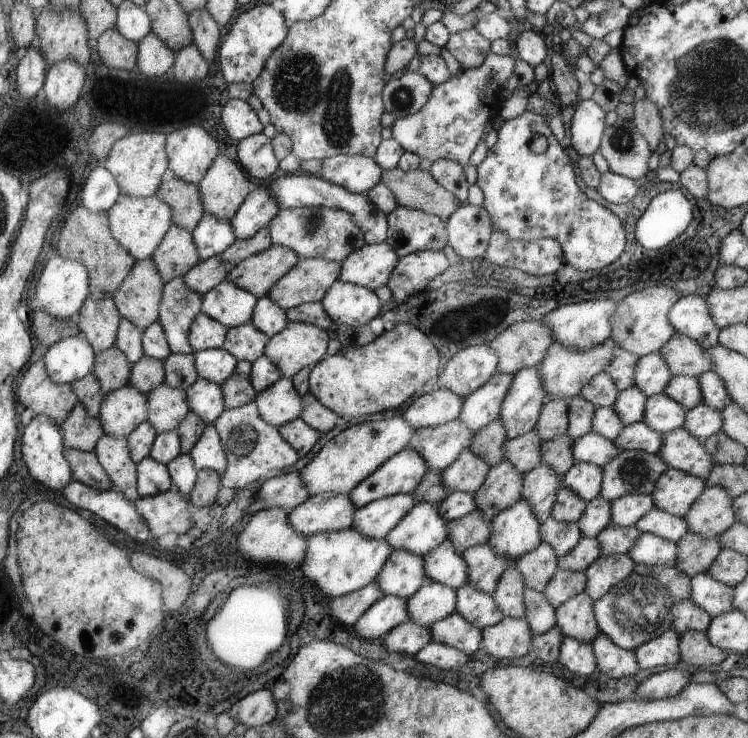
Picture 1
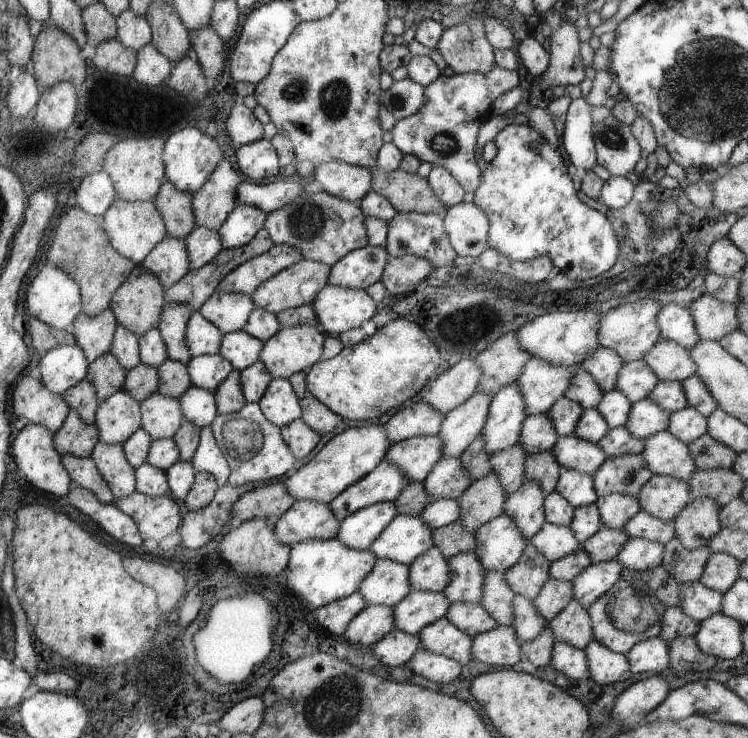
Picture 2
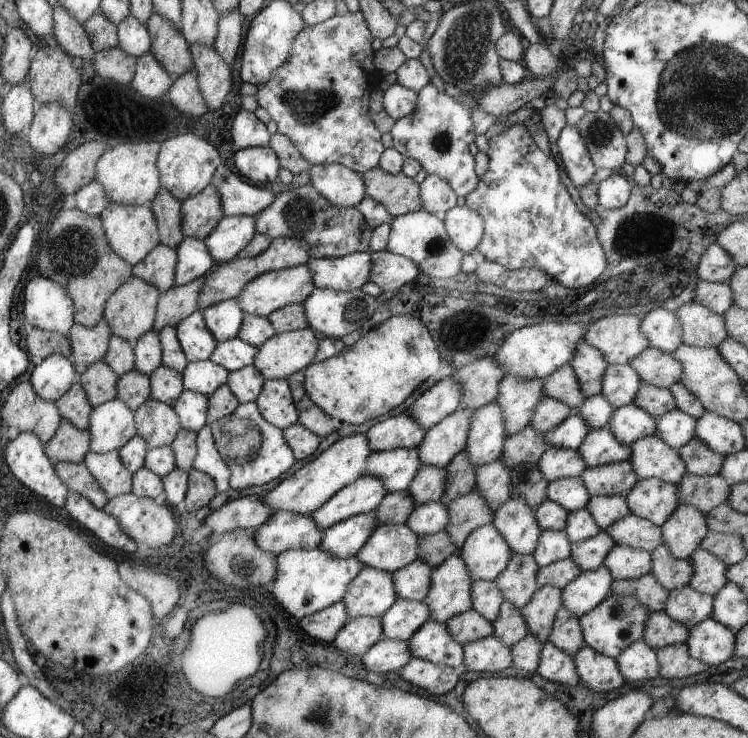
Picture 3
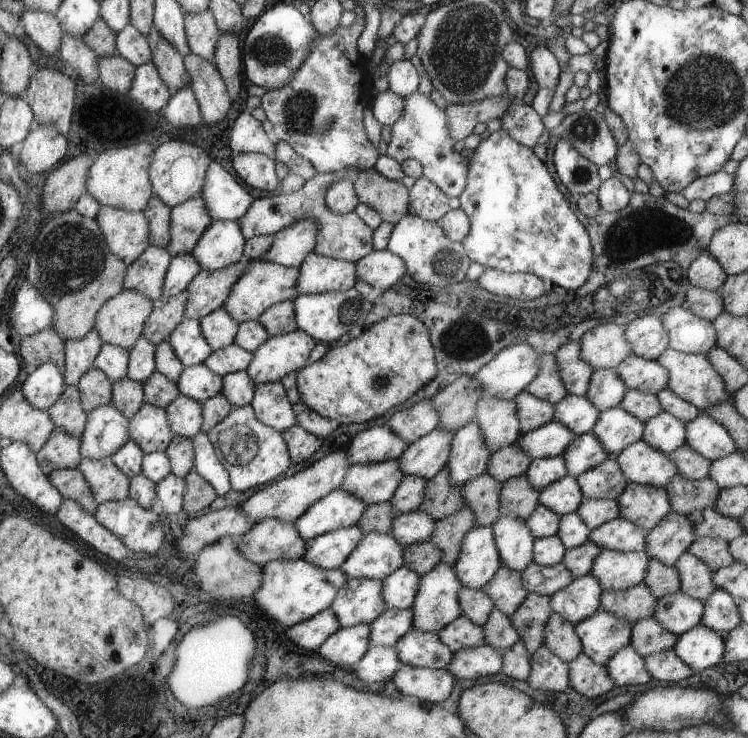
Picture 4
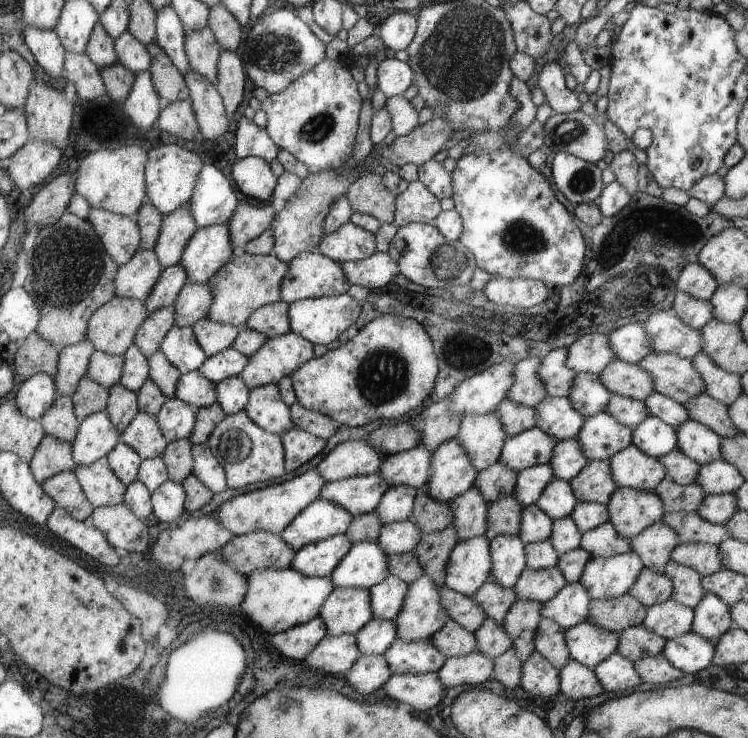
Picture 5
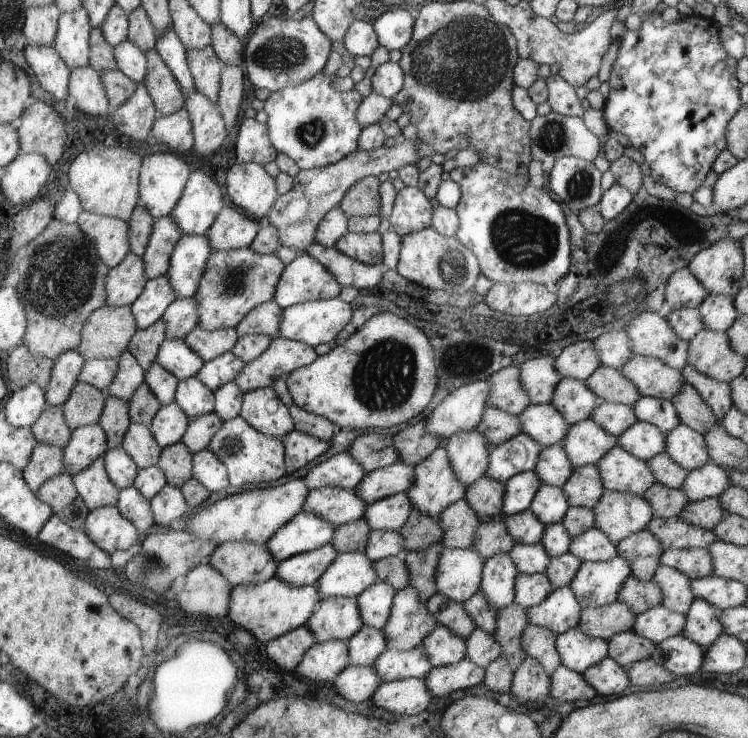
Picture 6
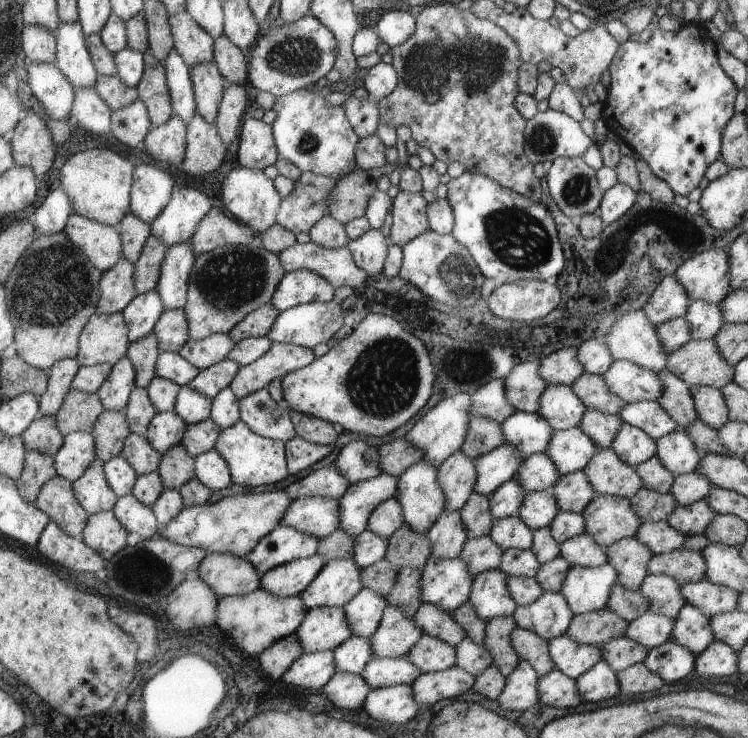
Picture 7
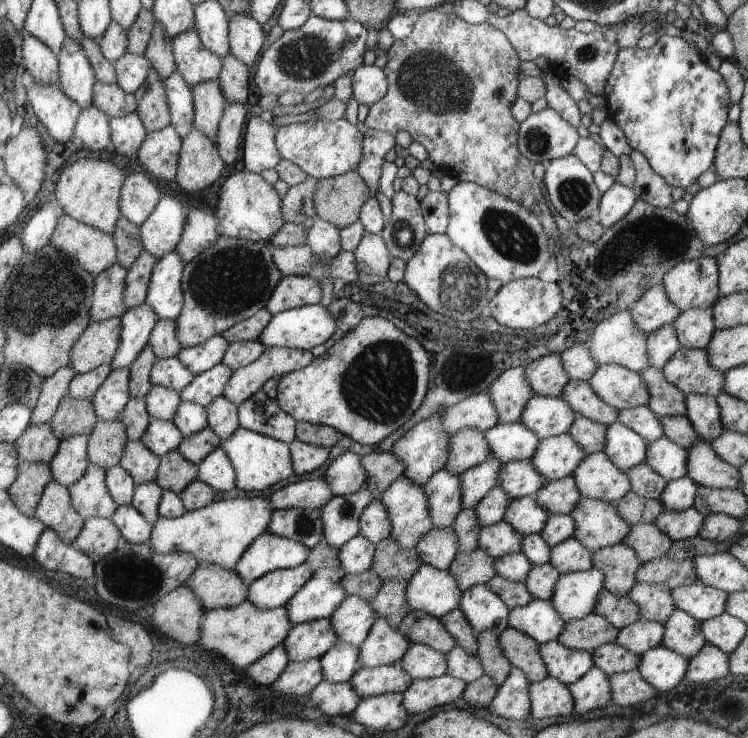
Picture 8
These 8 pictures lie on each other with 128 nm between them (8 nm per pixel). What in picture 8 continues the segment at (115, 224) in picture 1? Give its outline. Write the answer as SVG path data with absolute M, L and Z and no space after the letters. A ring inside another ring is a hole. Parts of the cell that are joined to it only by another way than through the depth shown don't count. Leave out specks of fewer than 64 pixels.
M60 214L50 244L66 256L78 259L84 270L92 276L117 263L118 250L112 235L77 222L66 214Z

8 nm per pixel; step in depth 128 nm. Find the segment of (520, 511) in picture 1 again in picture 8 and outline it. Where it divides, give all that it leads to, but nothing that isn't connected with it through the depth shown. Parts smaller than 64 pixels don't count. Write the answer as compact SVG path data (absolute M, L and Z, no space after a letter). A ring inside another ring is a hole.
M423 563L415 577L408 581L407 602L411 611L421 611L442 619L459 609L463 591L449 572Z

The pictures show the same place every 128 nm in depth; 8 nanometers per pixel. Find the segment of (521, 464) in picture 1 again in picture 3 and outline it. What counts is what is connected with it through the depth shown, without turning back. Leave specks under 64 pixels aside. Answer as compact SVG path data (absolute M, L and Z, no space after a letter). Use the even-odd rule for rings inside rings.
M502 457L477 468L475 489L488 502L492 512L496 512L510 499L513 490L512 473L508 466L504 466Z

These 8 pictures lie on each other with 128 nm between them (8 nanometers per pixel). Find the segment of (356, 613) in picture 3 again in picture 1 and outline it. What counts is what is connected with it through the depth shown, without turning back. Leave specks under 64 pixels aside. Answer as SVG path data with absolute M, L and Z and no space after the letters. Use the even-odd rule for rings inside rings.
M406 550L393 551L375 581L384 596L396 596L406 600L427 581L424 557L410 554Z

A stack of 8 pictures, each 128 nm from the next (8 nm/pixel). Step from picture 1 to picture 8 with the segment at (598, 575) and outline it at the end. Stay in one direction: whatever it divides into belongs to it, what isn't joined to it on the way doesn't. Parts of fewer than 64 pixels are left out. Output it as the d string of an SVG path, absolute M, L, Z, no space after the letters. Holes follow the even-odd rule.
M544 599L533 600L522 607L511 610L509 626L523 634L530 635L540 645L557 640L564 630L565 620L556 611L552 602Z

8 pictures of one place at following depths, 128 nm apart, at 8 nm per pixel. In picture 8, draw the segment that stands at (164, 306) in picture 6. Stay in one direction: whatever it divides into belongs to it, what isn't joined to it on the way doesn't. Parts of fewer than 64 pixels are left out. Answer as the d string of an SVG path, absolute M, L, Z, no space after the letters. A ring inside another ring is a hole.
M146 302L134 308L127 309L122 319L122 344L115 360L111 363L113 369L129 367L136 361L139 354L147 346L158 324L159 316Z

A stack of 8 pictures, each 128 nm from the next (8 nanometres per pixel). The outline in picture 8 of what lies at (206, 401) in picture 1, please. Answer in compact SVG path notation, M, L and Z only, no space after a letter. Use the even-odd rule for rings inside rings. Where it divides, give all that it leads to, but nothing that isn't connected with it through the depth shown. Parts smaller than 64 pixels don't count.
M151 418L141 442L148 446L154 454L162 458L171 451L176 451L183 438L180 430L172 421Z

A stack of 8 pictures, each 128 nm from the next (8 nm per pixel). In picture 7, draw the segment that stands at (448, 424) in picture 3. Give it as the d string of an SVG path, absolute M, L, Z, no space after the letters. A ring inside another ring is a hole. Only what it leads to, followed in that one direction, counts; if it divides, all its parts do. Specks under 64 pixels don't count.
M387 473L352 483L350 489L339 499L341 505L339 528L354 538L363 534L367 531L367 522L372 512L380 504L396 497L399 490L398 476Z

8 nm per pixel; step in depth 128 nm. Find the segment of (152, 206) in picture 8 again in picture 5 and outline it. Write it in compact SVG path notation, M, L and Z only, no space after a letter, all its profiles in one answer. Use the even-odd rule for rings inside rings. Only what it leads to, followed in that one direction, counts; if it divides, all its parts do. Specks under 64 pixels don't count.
M176 144L160 146L149 153L149 162L147 163L147 194L149 203L151 203L162 215L168 215L187 205L193 198L199 175L201 174L204 160L188 152L186 148L180 148Z

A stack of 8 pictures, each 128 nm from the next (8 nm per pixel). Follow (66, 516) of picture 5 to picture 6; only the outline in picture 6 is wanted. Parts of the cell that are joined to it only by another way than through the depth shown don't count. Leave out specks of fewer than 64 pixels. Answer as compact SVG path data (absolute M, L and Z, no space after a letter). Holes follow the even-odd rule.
M55 513L43 530L40 530L37 538L48 546L69 554L76 560L86 562L91 569L106 570L112 566L111 556L101 549L84 530L72 529Z

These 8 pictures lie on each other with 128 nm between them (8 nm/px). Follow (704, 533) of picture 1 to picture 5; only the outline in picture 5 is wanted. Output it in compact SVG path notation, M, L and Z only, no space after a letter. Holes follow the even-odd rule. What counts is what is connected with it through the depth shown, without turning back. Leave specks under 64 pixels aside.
M662 521L630 539L631 550L643 560L644 566L664 575L672 552L679 546L678 534Z

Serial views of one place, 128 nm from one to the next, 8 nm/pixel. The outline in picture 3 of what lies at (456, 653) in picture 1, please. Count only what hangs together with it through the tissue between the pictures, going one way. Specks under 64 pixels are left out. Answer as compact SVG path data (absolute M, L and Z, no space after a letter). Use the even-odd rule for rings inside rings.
M420 658L410 660L398 671L400 678L416 688L428 690L430 694L446 694L450 692L456 682L460 670L447 666L438 666Z

